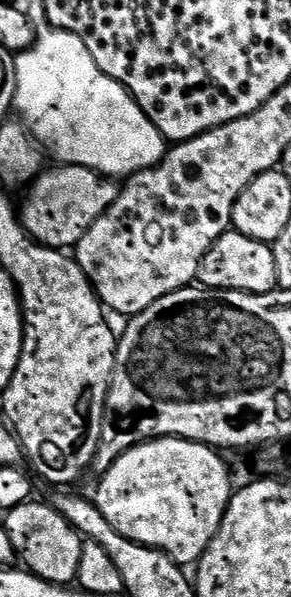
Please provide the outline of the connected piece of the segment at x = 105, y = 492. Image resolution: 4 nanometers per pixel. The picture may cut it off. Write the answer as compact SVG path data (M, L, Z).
M177 436L138 444L121 454L121 458L117 458L117 462L113 462L113 466L101 477L93 503L125 538L161 550L181 566L194 565L205 554L209 542L213 542L233 495L231 472L219 456L222 455L216 449L195 444L192 440L180 440Z

